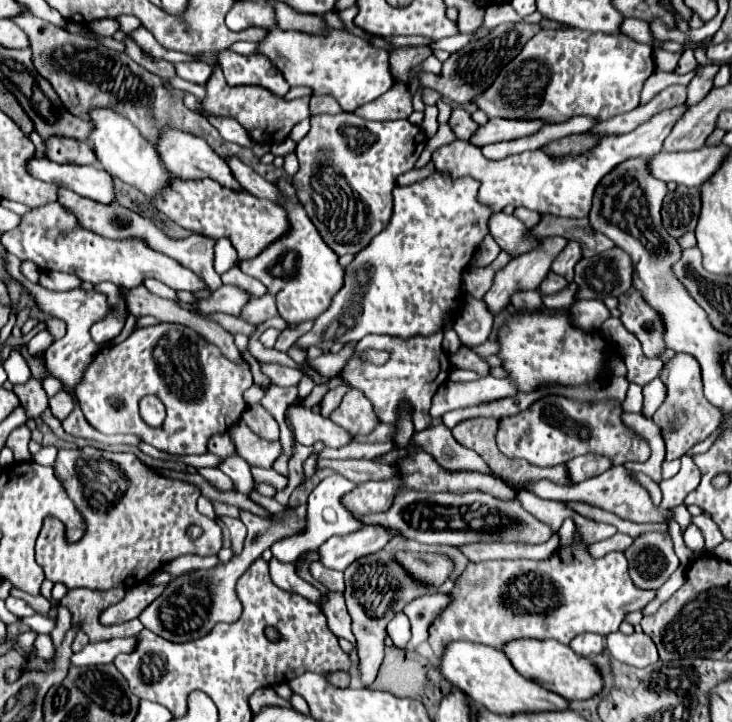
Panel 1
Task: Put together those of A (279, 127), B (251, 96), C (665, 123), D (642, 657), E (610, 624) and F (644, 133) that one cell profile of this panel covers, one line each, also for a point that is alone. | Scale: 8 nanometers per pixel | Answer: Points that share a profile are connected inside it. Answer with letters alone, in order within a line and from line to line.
A B
C F
D
E

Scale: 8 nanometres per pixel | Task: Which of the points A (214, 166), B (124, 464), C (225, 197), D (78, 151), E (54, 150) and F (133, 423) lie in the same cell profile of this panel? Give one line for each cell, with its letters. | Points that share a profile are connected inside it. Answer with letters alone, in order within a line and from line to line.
A
B
C
D E
F

